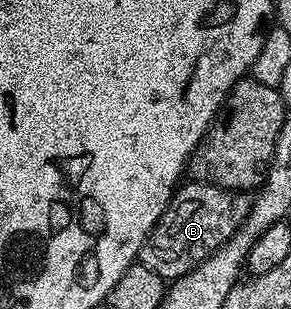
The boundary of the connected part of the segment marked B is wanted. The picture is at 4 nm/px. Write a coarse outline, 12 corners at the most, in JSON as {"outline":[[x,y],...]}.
{"outline":[[189,180],[142,243],[165,282],[239,231],[247,192]]}

